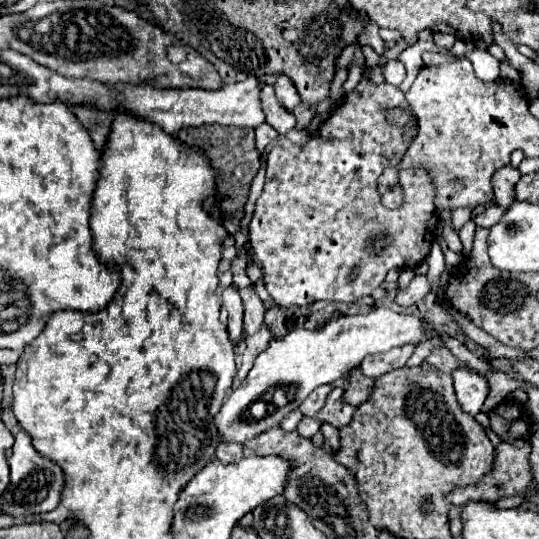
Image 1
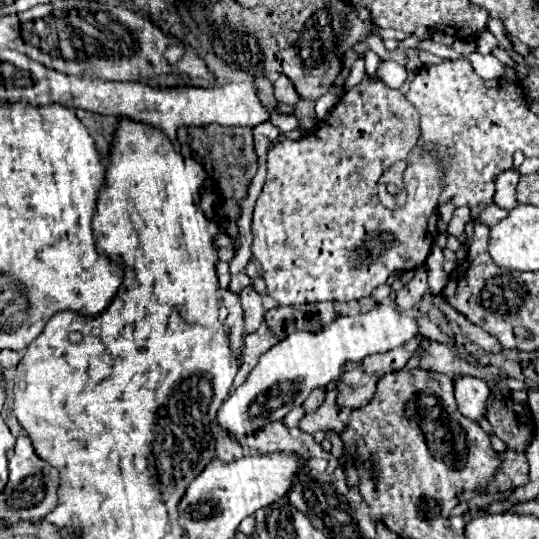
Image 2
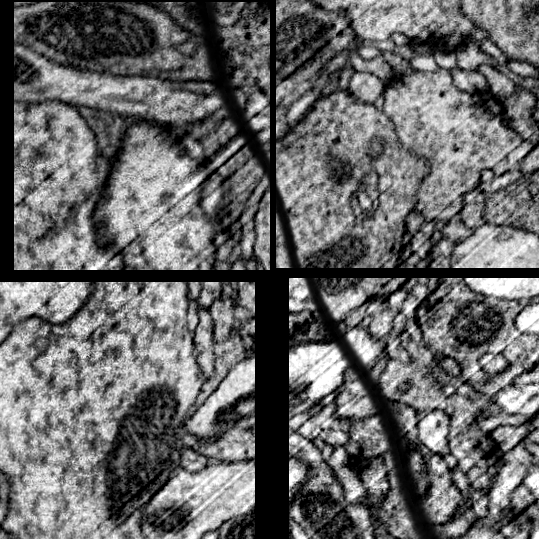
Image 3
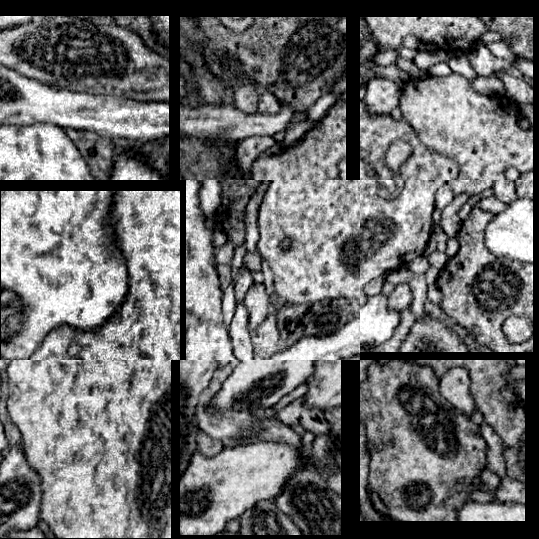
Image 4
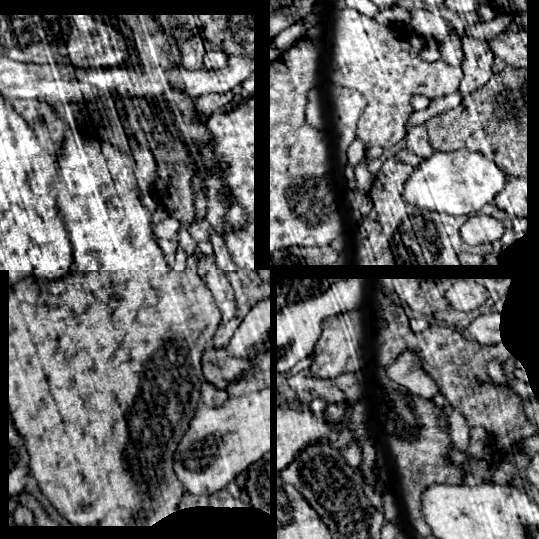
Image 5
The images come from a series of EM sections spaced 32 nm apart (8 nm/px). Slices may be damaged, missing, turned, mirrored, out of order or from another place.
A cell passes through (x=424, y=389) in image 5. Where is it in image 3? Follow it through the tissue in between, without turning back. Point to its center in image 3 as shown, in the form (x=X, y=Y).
(x=434, y=427)

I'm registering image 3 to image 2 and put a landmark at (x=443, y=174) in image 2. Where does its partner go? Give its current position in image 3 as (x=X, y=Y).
(x=411, y=188)

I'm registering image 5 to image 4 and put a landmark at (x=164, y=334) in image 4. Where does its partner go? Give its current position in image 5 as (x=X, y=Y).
(x=138, y=276)

